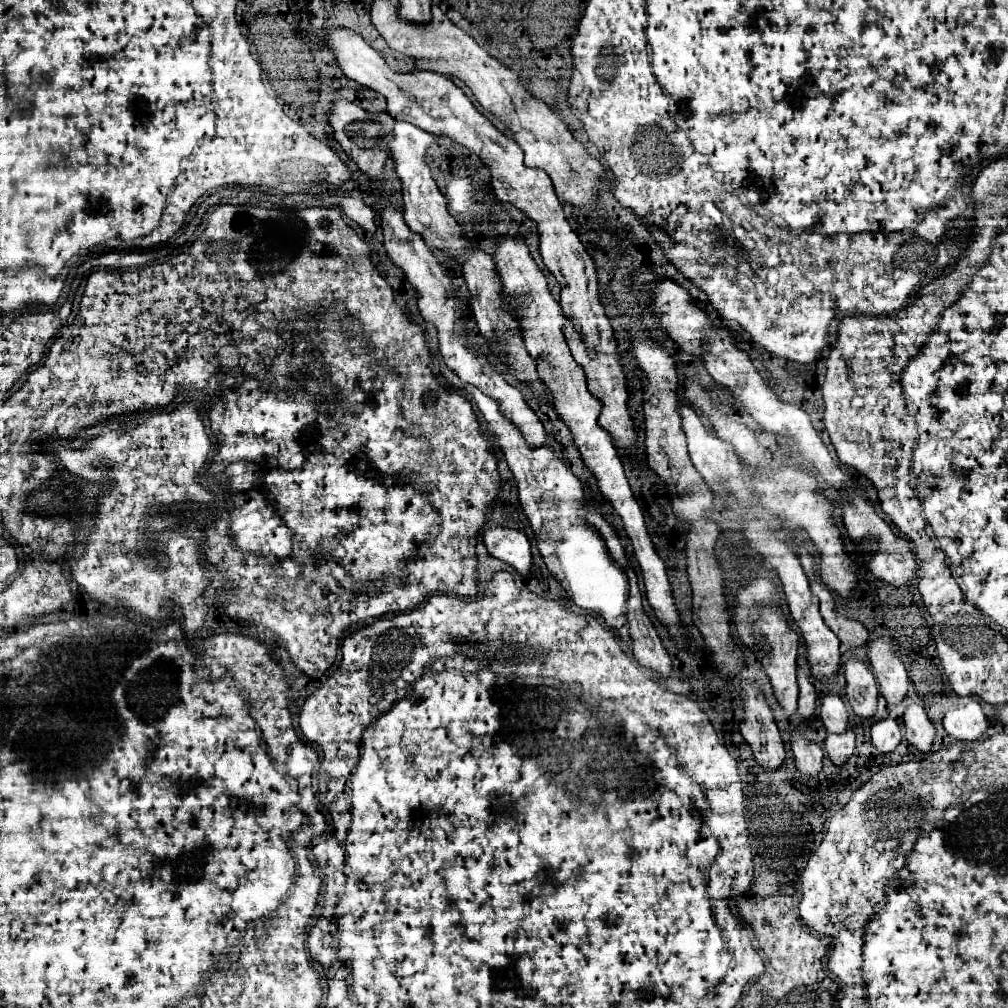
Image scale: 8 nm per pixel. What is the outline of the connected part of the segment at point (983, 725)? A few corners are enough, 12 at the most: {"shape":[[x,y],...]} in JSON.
{"shape":[[977,700],[951,708],[943,728],[977,740],[989,720]]}

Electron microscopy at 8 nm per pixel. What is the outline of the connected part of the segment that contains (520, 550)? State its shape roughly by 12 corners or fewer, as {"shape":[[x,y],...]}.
{"shape":[[505,526],[483,532],[483,544],[523,576],[531,568],[525,534]]}

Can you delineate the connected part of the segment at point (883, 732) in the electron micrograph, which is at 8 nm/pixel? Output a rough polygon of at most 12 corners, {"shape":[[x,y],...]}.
{"shape":[[893,718],[871,724],[879,752],[893,752],[903,732]]}

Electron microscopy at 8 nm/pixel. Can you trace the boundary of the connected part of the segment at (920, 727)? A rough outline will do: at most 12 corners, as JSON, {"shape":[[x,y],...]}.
{"shape":[[921,704],[903,714],[905,738],[921,752],[931,750],[935,728]]}

